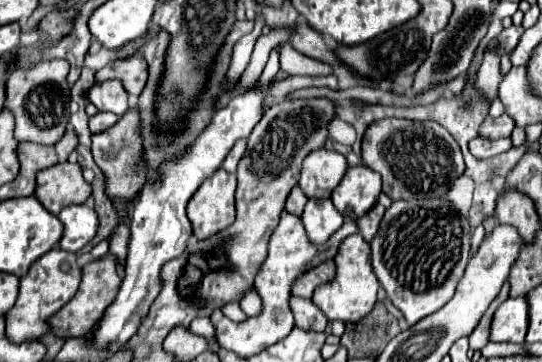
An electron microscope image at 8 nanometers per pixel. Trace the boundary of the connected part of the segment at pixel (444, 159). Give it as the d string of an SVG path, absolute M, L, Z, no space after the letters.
M401 118L373 122L365 130L361 158L371 170L381 174L383 192L391 200L445 196L449 186L465 170L459 144L437 122L413 122Z

